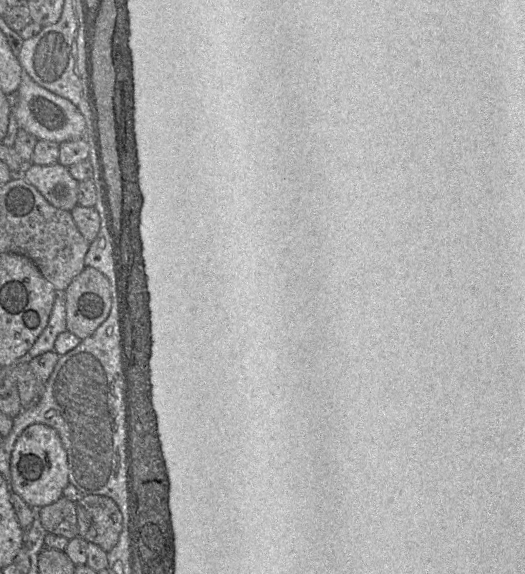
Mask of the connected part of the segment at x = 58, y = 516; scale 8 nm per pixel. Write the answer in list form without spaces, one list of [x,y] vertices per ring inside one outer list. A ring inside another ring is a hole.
[[[66,497],[38,509],[39,518],[47,533],[63,536],[68,540],[78,536],[76,502]]]

